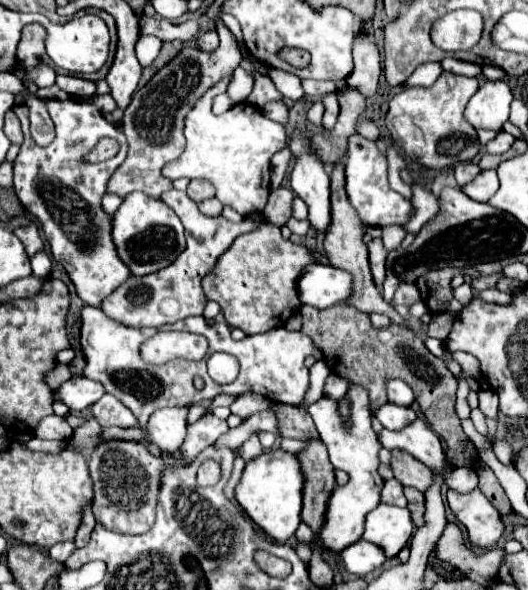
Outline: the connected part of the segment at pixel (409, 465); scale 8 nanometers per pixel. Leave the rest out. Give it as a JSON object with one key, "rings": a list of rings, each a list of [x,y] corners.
{"rings":[[[392,451],[392,471],[394,477],[404,485],[404,487],[414,487],[418,491],[426,491],[428,487],[432,487],[432,479],[434,473],[422,465],[420,461],[416,461],[412,455],[408,455],[406,451]]]}

